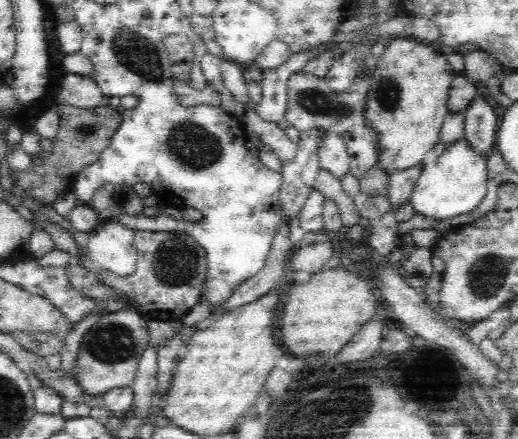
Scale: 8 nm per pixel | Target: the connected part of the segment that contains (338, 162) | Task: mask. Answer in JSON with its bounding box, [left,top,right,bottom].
[318,130,349,180]

